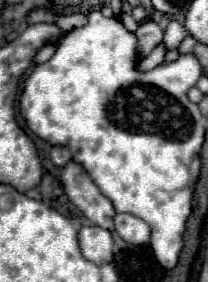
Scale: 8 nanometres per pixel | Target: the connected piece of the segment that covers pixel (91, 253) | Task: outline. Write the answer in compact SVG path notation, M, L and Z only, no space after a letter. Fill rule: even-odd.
M86 225L80 229L78 239L80 239L80 251L88 261L92 261L96 265L106 265L112 261L114 239L112 239L110 231L102 229L102 227Z

